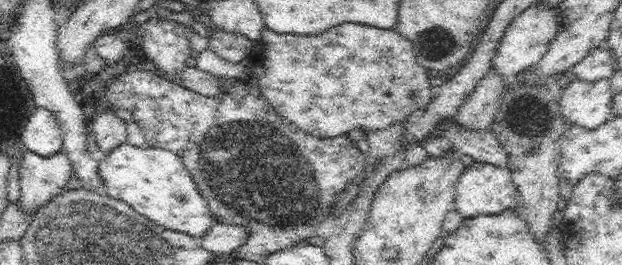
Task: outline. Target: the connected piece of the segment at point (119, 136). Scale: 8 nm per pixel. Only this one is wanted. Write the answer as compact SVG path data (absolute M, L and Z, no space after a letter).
M110 106L106 113L100 113L90 125L94 139L101 151L108 153L116 145L124 143L126 140L126 123L116 115L114 108Z

